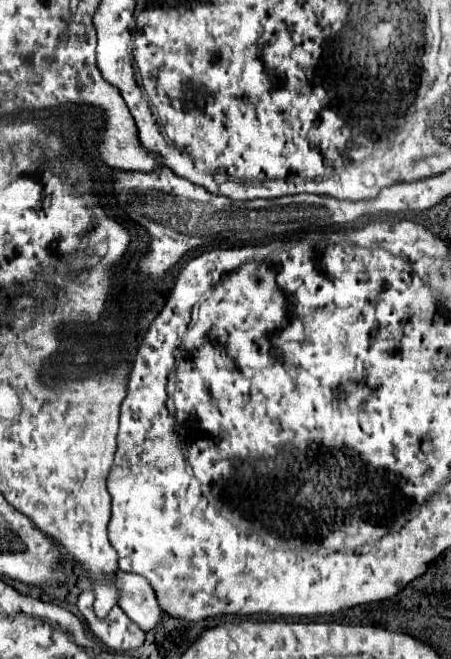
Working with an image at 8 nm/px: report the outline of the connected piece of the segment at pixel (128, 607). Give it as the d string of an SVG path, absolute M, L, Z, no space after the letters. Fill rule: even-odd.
M117 570L115 588L119 594L119 606L141 630L147 632L159 622L161 608L155 600L153 588L143 576Z

